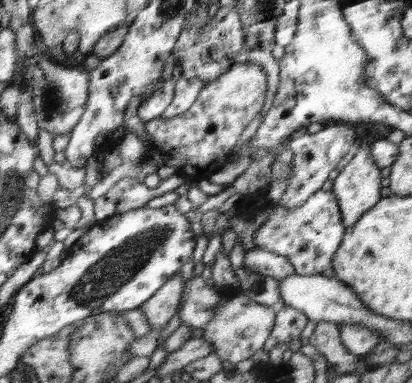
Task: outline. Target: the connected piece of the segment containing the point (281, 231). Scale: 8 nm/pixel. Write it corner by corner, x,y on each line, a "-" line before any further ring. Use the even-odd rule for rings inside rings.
319,189
293,210
278,203
273,209
275,213
255,232
255,248
284,256
299,275
319,274
323,268
327,268
333,254
336,254
335,250
340,248
339,242
345,232
341,207
335,195
331,191

